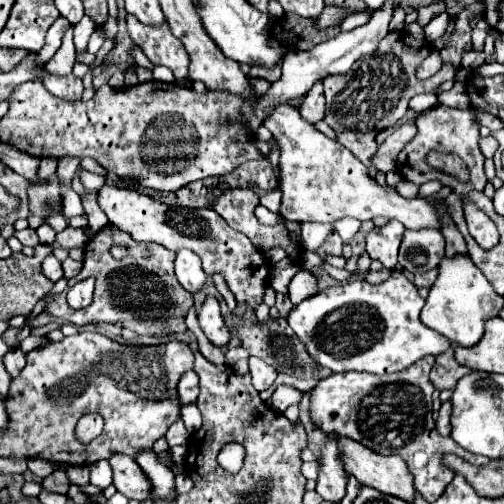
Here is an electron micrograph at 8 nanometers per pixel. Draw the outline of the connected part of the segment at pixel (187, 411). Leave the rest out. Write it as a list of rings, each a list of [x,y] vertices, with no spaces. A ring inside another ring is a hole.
[[[194,402],[194,404],[186,404],[186,406],[182,406],[182,420],[184,420],[184,424],[186,424],[186,430],[192,434],[192,432],[196,432],[198,428],[200,428],[200,410],[198,410],[198,404]]]

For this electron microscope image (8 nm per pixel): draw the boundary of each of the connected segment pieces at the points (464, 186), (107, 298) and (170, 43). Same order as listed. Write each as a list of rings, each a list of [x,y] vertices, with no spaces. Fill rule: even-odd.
[[[434,106],[430,110],[424,110],[418,118],[416,118],[416,128],[418,134],[404,146],[404,150],[398,154],[398,172],[404,174],[406,180],[416,182],[416,184],[424,184],[428,180],[440,180],[444,186],[452,186],[456,194],[468,194],[470,190],[480,190],[486,184],[486,176],[484,176],[484,156],[480,154],[478,148],[478,136],[480,136],[480,124],[476,120],[476,108],[468,108],[468,110],[458,110],[458,108],[448,108],[448,106]],[[428,152],[442,152],[442,154],[456,154],[466,162],[468,168],[468,182],[460,182],[456,176],[446,174],[442,170],[432,170],[428,168],[426,162],[426,154]]]
[[[108,224],[100,232],[96,232],[84,246],[84,272],[74,276],[68,286],[82,280],[86,276],[96,278],[96,290],[94,300],[90,306],[72,310],[66,300],[66,290],[56,296],[46,296],[44,312],[52,314],[60,322],[70,322],[76,326],[86,324],[134,324],[136,334],[148,334],[148,336],[164,336],[174,332],[186,332],[186,314],[194,306],[192,294],[176,282],[174,276],[174,254],[172,250],[156,244],[156,242],[136,242],[130,238],[130,234],[124,234],[116,226]],[[112,244],[124,244],[130,248],[130,254],[122,260],[114,260],[110,256]]]
[[[130,14],[126,16],[126,28],[134,44],[142,48],[142,52],[148,56],[152,64],[168,66],[174,76],[186,78],[188,72],[188,54],[182,46],[182,42],[170,32],[168,24],[164,26],[144,26],[142,22],[136,22]]]

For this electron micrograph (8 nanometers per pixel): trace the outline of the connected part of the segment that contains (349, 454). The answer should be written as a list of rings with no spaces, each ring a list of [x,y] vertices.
[[[332,434],[332,438],[336,438],[336,442],[340,442],[340,460],[344,462],[344,470],[348,470],[348,474],[356,476],[356,480],[360,484],[376,488],[382,494],[398,496],[408,502],[414,500],[416,490],[412,484],[412,474],[408,472],[408,466],[400,456],[380,456],[374,450],[368,450],[366,446],[360,446],[358,442],[352,442],[352,438],[344,438],[340,434]]]

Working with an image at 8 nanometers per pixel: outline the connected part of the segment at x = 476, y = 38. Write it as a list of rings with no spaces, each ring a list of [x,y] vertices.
[[[480,18],[478,24],[476,24],[474,30],[472,30],[472,48],[474,48],[474,50],[482,50],[482,46],[484,46],[484,38],[486,38],[488,30],[490,30],[488,22],[484,22],[484,20]]]

